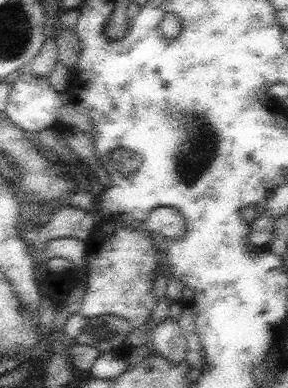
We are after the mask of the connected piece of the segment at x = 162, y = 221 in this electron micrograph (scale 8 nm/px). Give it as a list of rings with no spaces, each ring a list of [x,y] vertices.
[[[175,207],[156,208],[145,224],[146,230],[156,232],[166,240],[180,240],[186,233],[183,213]]]

